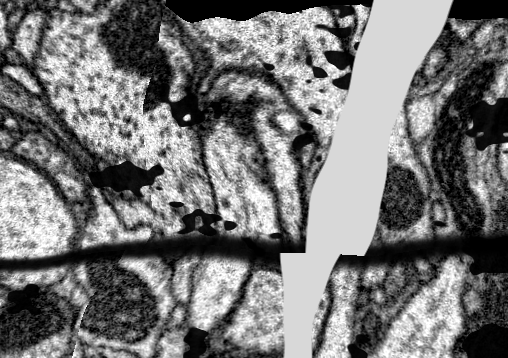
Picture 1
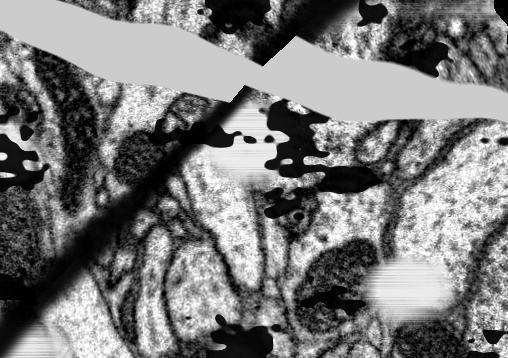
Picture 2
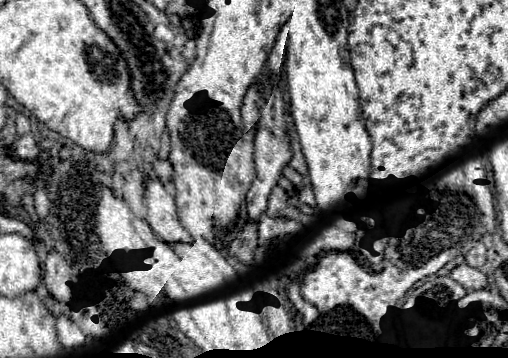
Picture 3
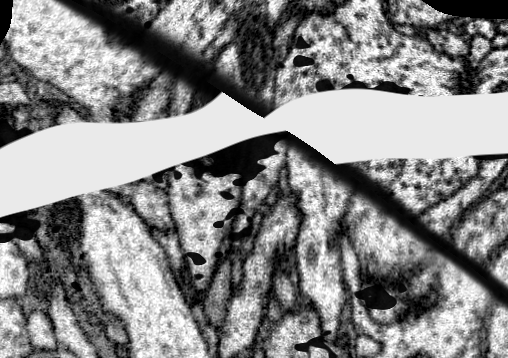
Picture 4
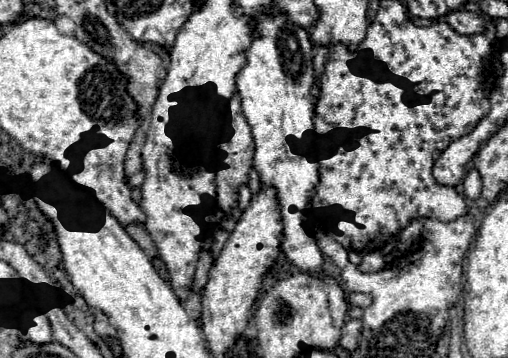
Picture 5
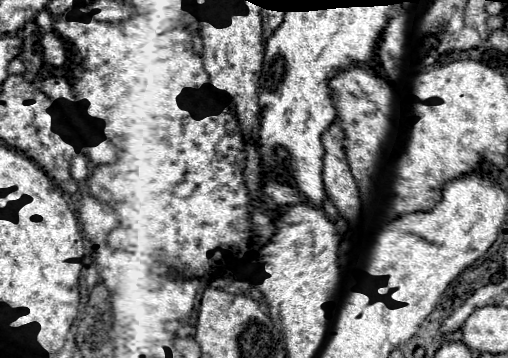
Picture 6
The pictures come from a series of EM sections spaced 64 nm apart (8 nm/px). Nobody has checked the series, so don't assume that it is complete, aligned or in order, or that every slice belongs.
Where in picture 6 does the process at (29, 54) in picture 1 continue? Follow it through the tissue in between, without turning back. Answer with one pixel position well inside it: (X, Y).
(107, 9)

